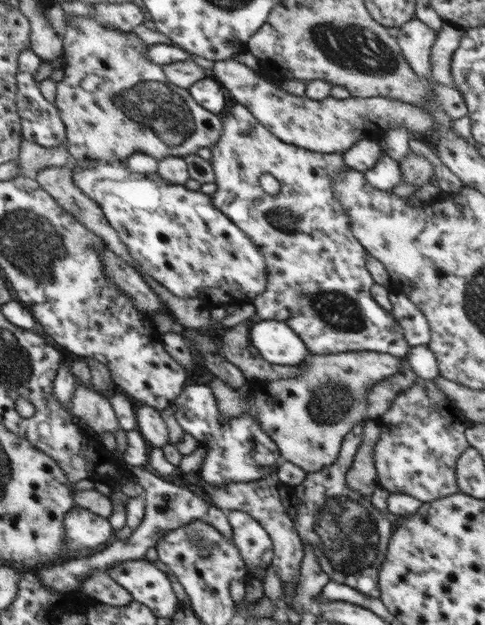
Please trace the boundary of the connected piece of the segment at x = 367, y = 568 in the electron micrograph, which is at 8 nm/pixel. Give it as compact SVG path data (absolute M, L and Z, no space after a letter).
M361 421L347 433L333 465L308 472L303 482L293 486L293 495L301 501L294 523L300 539L312 545L319 567L331 581L349 586L372 599L379 599L379 569L395 525L366 496L350 489L346 480L347 471L356 464L354 457L363 441L364 427L365 421Z

